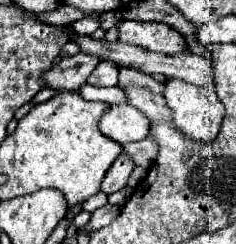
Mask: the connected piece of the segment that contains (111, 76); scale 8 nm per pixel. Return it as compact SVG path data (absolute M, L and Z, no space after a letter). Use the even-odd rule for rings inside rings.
M102 60L88 76L88 84L92 86L116 86L118 84L118 66L114 62Z

